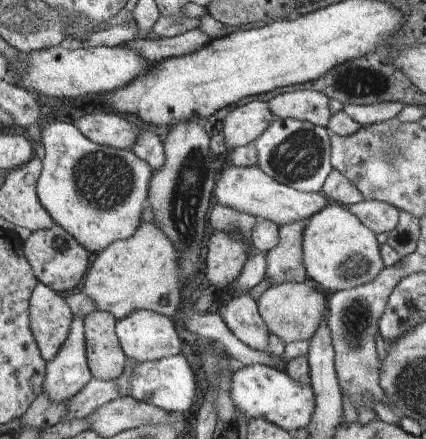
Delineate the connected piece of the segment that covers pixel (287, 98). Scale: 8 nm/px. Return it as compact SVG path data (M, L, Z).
M296 90L268 101L275 119L308 121L326 127L330 120L329 96L313 90Z

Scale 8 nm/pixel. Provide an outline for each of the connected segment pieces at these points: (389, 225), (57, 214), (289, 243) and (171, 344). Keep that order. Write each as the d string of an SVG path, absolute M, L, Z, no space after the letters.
M363 198L360 202L350 204L348 209L374 234L390 233L399 224L400 211L387 202Z
M56 122L41 130L44 144L42 176L38 182L38 195L44 208L55 219L55 224L63 227L91 254L100 254L113 242L132 238L142 223L144 202L151 184L152 172L148 163L132 149L117 149L92 142L73 123Z
M298 220L287 225L282 225L280 229L280 242L266 253L266 271L265 278L272 279L272 285L295 282L303 283L309 280L307 270L303 263L303 235L308 220Z
M136 310L119 319L115 333L127 358L141 363L180 354L180 340L172 320L154 310Z

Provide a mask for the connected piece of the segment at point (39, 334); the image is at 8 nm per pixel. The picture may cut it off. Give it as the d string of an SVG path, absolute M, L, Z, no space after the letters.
M42 283L36 285L30 302L32 334L39 342L42 356L46 362L50 362L66 344L72 325L72 312L60 294Z

